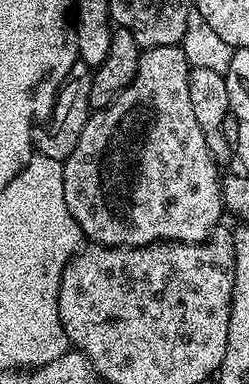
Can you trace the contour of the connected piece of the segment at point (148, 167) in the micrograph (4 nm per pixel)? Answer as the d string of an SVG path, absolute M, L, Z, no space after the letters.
M178 45L169 47L153 47L142 50L137 63L137 75L125 91L121 91L103 109L96 109L85 123L85 131L81 131L81 139L77 139L77 147L73 147L73 155L63 162L65 175L65 203L79 225L79 232L88 242L97 245L112 245L118 249L136 249L142 245L156 245L159 241L206 241L215 232L219 221L225 217L223 207L223 182L220 166L216 165L213 155L209 155L209 147L205 147L205 135L201 135L201 127L193 116L193 103L189 103L189 75L191 65L185 59L182 48Z

